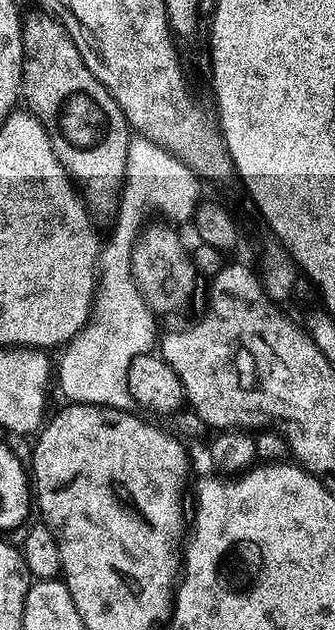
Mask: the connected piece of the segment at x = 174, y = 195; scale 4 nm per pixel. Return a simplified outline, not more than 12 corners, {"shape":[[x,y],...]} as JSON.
{"shape":[[131,137],[94,302],[56,362],[66,400],[135,409],[128,364],[159,341],[130,257],[159,210],[189,219],[198,175]]}

